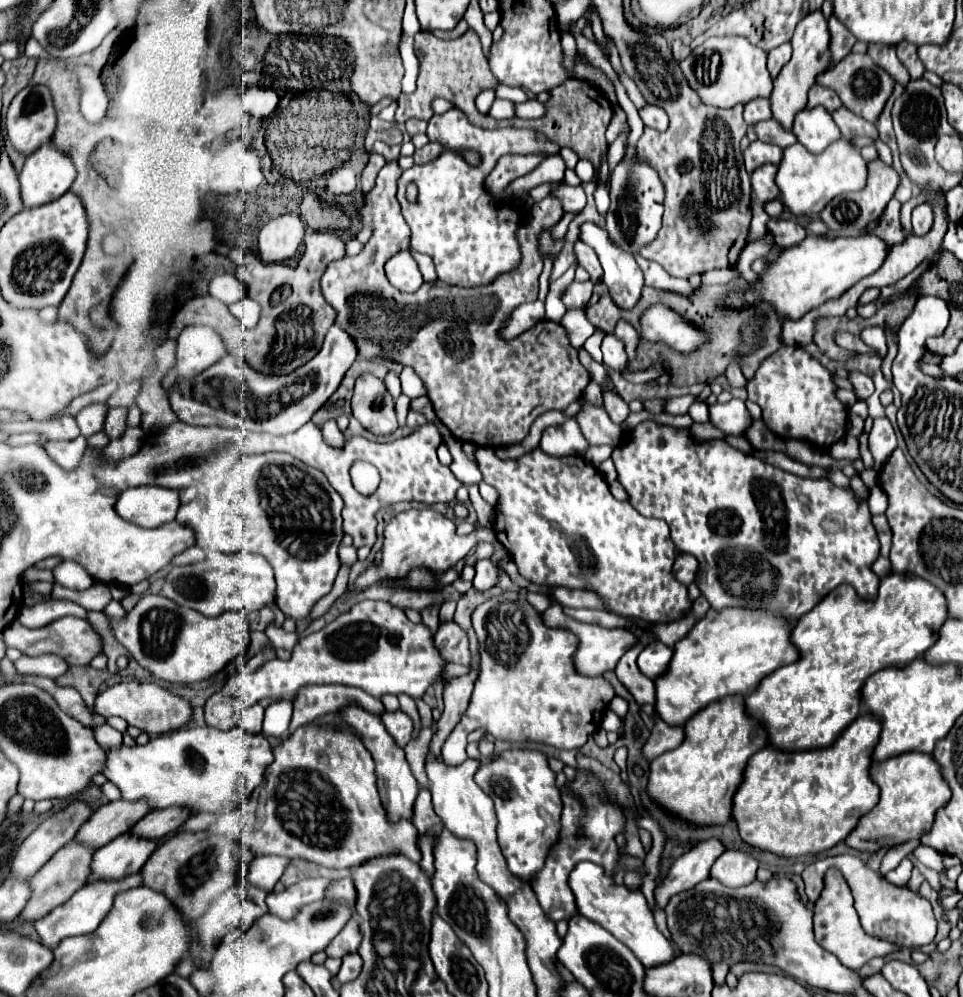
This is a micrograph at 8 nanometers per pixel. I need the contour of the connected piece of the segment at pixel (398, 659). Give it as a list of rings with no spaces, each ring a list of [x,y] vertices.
[[[362,600],[358,604],[354,604],[350,608],[350,612],[340,614],[334,622],[330,622],[326,628],[322,628],[320,632],[314,632],[310,636],[304,636],[294,652],[292,658],[288,662],[274,658],[264,662],[258,670],[254,672],[238,672],[236,676],[232,676],[224,688],[216,694],[212,694],[204,706],[204,720],[208,726],[214,726],[218,730],[230,730],[234,726],[238,726],[240,716],[246,708],[254,706],[258,700],[262,698],[282,698],[282,700],[294,700],[296,692],[304,686],[304,684],[344,684],[344,686],[356,686],[362,688],[364,692],[372,694],[372,696],[382,696],[382,694],[408,694],[412,698],[420,698],[432,684],[440,682],[444,684],[448,678],[444,676],[444,668],[446,662],[442,658],[442,654],[436,650],[434,646],[434,636],[432,630],[424,624],[424,622],[410,622],[406,618],[406,614],[392,606],[390,602],[382,602],[382,600]]]

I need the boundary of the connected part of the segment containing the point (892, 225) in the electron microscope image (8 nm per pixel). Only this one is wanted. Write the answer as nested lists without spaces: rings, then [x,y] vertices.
[[[892,198],[884,210],[884,214],[878,218],[878,224],[872,228],[872,234],[882,238],[888,244],[900,244],[904,242],[904,234],[902,234],[902,226],[900,226],[900,202],[896,198]]]

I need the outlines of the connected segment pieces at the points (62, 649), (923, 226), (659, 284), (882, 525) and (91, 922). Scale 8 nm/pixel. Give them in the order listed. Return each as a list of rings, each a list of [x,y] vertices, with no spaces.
[[[76,616],[58,618],[58,620],[50,622],[48,626],[36,628],[36,630],[24,628],[20,622],[12,622],[10,626],[4,628],[2,636],[4,636],[4,644],[6,644],[8,648],[18,648],[18,650],[20,650],[22,654],[26,654],[26,656],[58,654],[58,656],[66,658],[68,664],[72,664],[72,666],[86,666],[86,664],[90,664],[90,660],[102,650],[100,638],[98,638],[98,634],[92,630],[92,626],[88,624],[88,620],[82,620],[82,618],[76,618]]]
[[[922,203],[912,210],[912,226],[914,226],[914,234],[922,236],[932,228],[931,214],[933,214],[932,206],[928,203]]]
[[[634,254],[640,270],[644,272],[644,282],[646,286],[652,288],[660,288],[660,290],[670,290],[670,292],[678,292],[678,294],[692,294],[692,286],[688,280],[682,278],[672,278],[660,264],[650,262],[646,258],[642,258],[640,254]]]
[[[885,515],[873,516],[872,523],[876,526],[878,540],[880,540],[880,544],[882,544],[880,554],[882,554],[882,556],[888,556],[888,554],[890,554],[890,548],[892,548],[892,530],[890,530],[887,518]]]
[[[132,874],[128,878],[124,878],[122,882],[94,882],[88,884],[84,888],[80,888],[68,902],[60,904],[58,908],[54,908],[50,914],[46,914],[44,918],[36,920],[36,932],[40,934],[40,942],[46,948],[54,948],[56,944],[60,944],[64,938],[68,936],[80,936],[80,934],[90,934],[98,928],[98,924],[102,922],[102,918],[108,914],[108,910],[112,908],[112,900],[118,892],[122,890],[130,890],[134,886],[140,886],[140,874]]]

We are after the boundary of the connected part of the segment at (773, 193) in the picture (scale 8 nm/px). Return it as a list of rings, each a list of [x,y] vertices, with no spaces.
[[[764,164],[760,168],[756,168],[752,172],[752,190],[754,190],[754,196],[760,204],[768,202],[768,200],[774,200],[778,198],[778,188],[776,188],[776,182],[774,182],[774,176],[776,176],[776,170],[778,166],[774,164]]]

